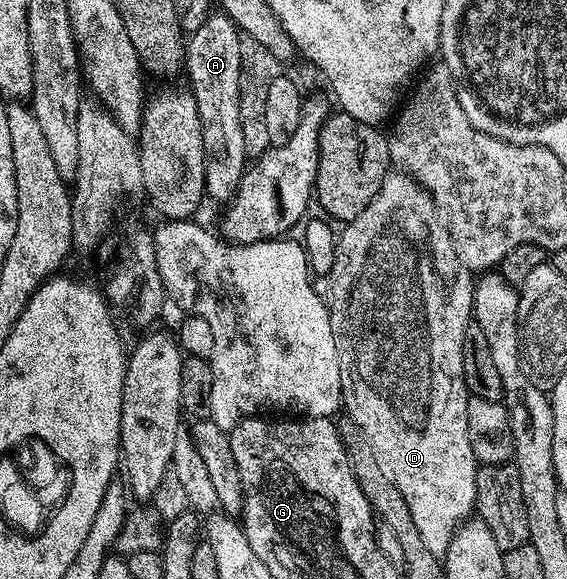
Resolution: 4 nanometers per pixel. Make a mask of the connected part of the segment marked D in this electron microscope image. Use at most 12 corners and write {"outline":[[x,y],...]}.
{"outline":[[390,172],[339,231],[342,410],[431,554],[476,510],[474,274]]}

